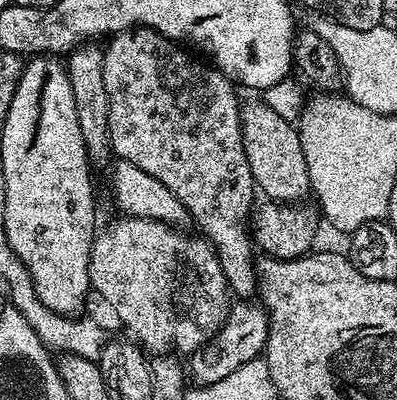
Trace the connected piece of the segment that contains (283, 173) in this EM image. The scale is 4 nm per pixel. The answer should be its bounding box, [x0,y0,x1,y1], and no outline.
[241,99,310,205]

